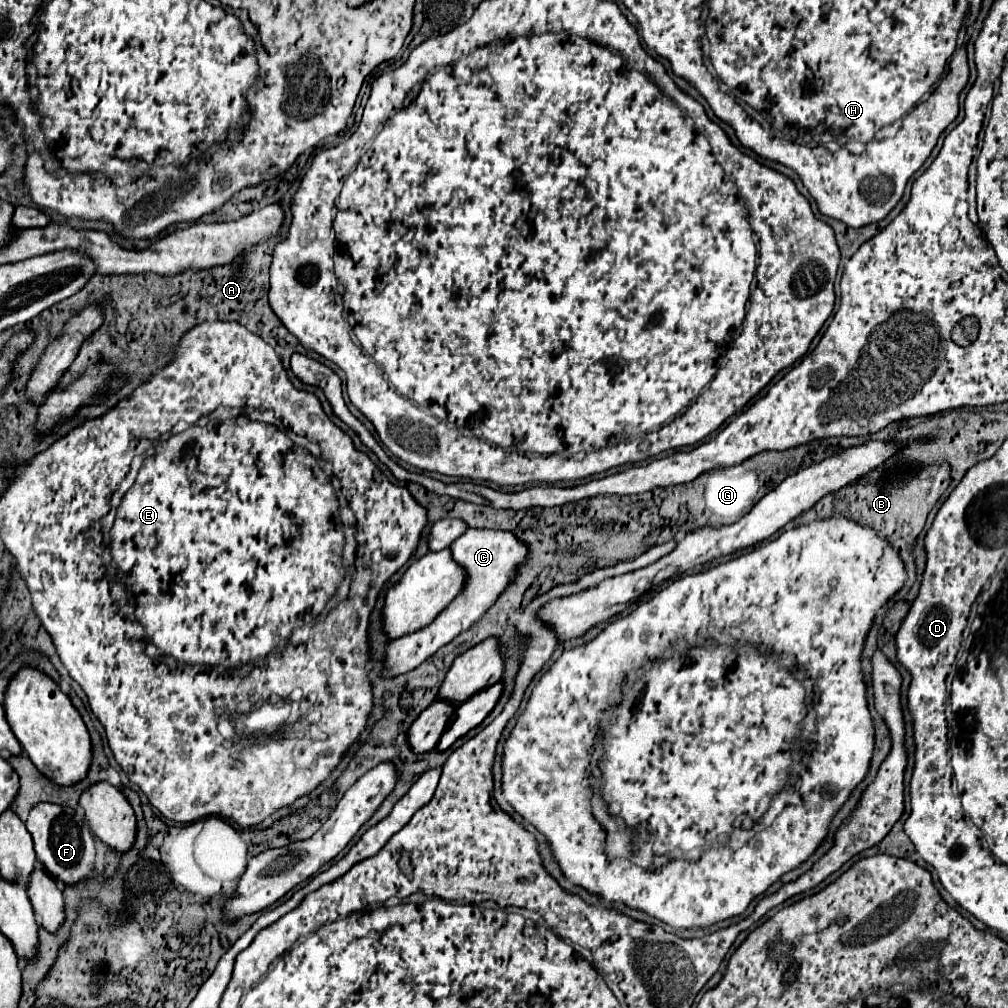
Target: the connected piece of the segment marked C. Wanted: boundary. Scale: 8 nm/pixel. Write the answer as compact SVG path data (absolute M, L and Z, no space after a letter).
M467 529L467 533L455 539L449 549L451 549L453 561L461 565L467 573L461 593L433 619L431 625L415 633L403 635L399 639L393 639L385 647L385 659L383 659L383 671L381 671L383 679L397 677L419 667L425 661L425 657L431 657L439 647L453 641L463 629L469 629L495 603L499 593L511 583L515 569L519 567L519 563L523 563L527 555L527 547L521 541L517 541L513 533L491 531L491 529L481 529L481 531Z

